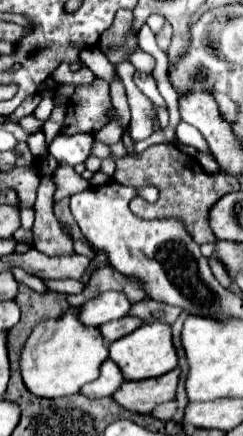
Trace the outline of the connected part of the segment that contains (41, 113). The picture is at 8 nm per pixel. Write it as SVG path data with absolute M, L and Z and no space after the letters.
M44 98L44 100L38 104L38 108L32 112L32 116L34 116L34 118L38 118L40 122L44 122L44 120L48 120L48 116L50 116L52 108L54 108L52 100L50 100L50 98Z

